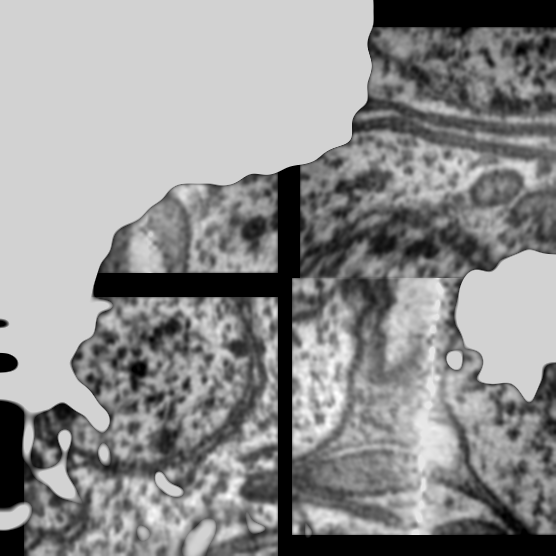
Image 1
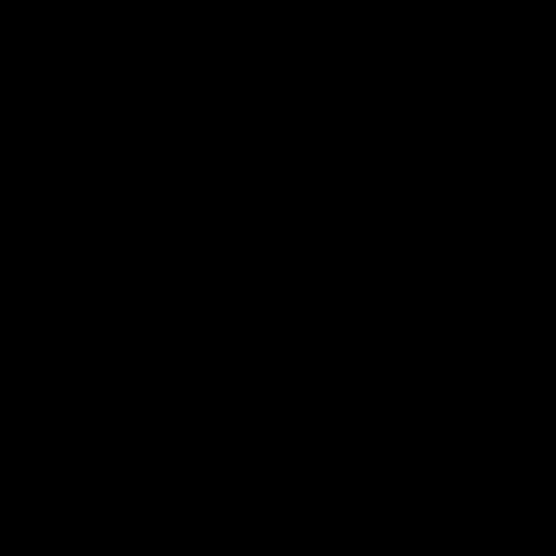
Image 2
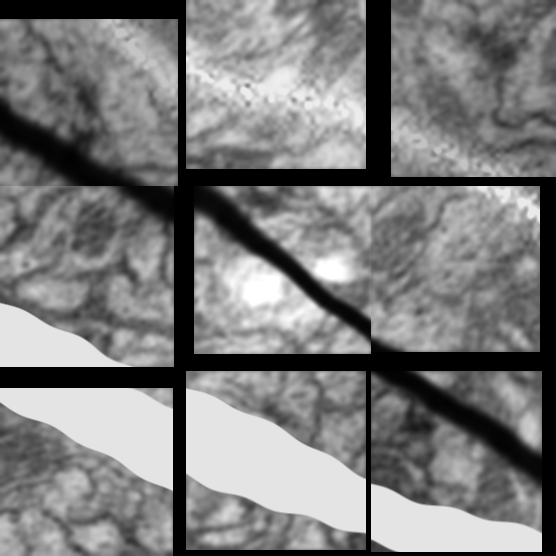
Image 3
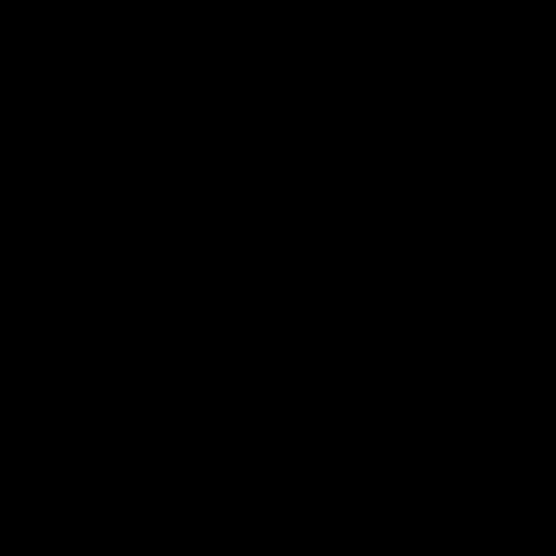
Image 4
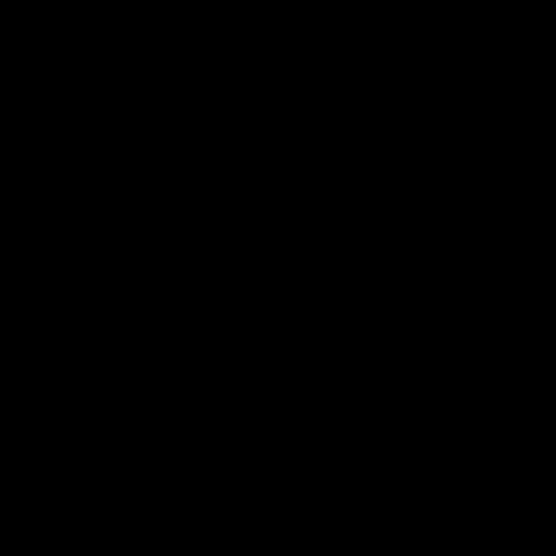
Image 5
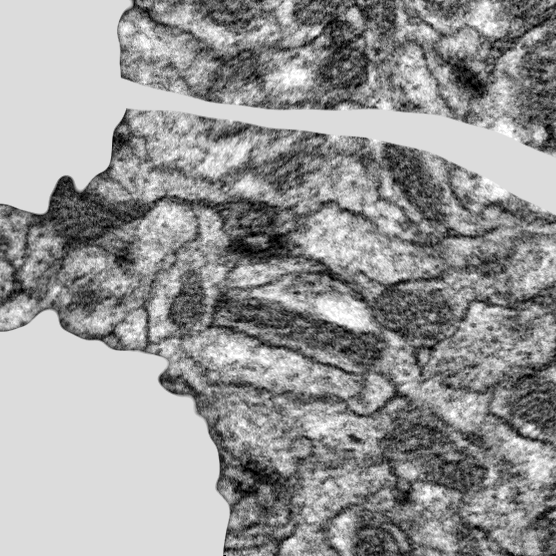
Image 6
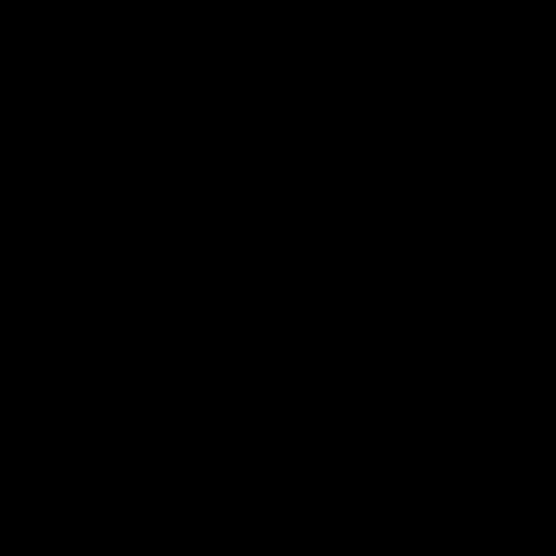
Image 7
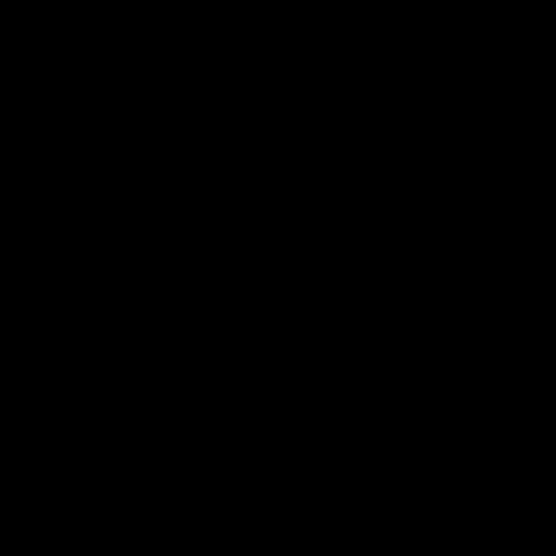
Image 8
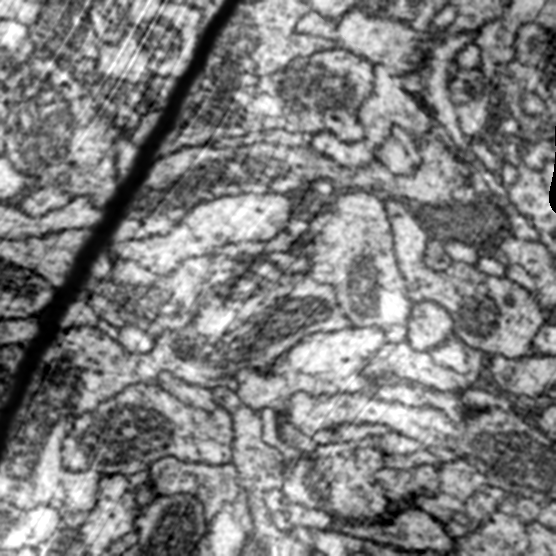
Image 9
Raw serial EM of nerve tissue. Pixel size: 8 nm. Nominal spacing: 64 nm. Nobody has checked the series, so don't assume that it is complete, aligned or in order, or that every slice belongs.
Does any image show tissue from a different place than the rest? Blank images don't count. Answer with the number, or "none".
1

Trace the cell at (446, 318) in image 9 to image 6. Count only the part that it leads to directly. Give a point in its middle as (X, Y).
(132, 332)

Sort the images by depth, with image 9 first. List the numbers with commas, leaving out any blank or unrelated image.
9, 3, 6

